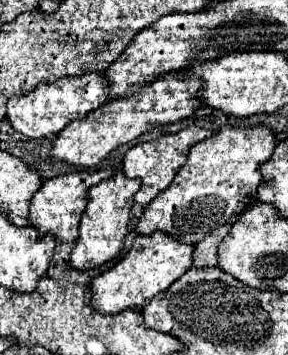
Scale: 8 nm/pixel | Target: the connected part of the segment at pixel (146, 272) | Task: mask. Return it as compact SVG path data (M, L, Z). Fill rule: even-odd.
M161 231L147 235L147 237L137 235L131 251L117 265L93 279L91 305L97 311L107 313L107 315L115 315L123 309L149 305L157 293L165 291L171 283L175 283L183 273L191 269L193 251L195 251L195 245L181 243Z

